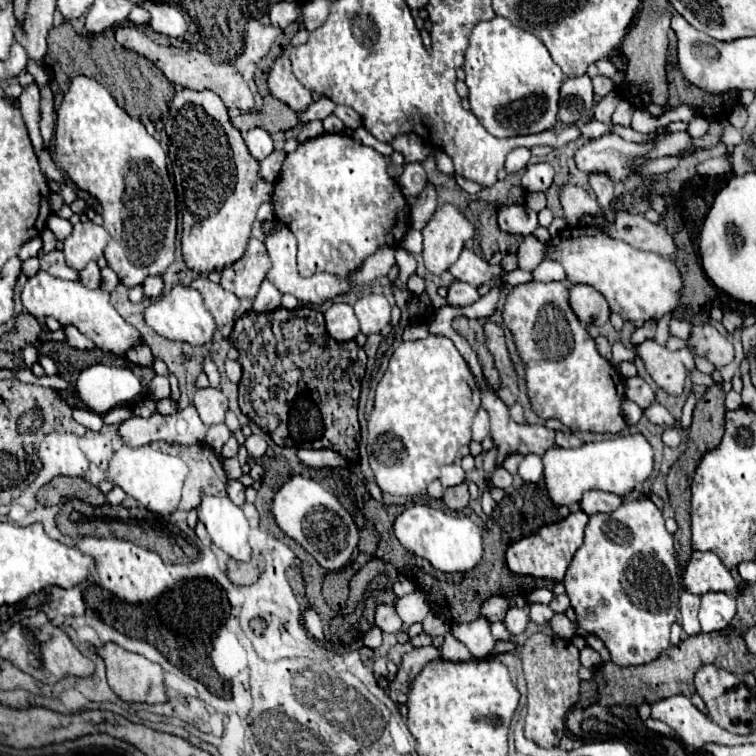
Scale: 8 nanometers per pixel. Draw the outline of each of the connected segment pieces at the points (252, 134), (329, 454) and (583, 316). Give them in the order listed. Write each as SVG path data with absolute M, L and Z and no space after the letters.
M254 128L246 134L244 138L246 146L248 146L248 152L256 158L256 160L264 160L272 150L274 150L274 144L272 144L272 138L266 130L262 128Z
M298 450L300 462L310 468L326 468L326 466L344 466L344 458L332 450Z
M586 284L570 286L570 308L582 324L592 326L604 326L610 316L610 308L604 296Z

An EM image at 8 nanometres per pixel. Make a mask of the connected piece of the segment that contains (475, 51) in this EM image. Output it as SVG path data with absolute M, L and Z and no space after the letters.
M500 16L476 24L466 50L464 72L470 110L492 136L508 138L536 134L556 126L560 84L564 74L550 58L544 42L532 32L522 30L508 18Z

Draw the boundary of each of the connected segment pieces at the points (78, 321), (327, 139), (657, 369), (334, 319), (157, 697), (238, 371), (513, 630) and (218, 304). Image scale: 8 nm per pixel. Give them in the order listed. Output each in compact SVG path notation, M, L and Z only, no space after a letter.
M38 270L36 276L28 278L26 284L22 286L22 306L38 320L42 318L56 318L62 326L74 326L78 328L82 334L86 334L90 340L96 342L98 348L114 352L124 356L124 352L128 348L132 348L132 344L136 340L140 340L140 332L136 328L132 328L128 322L124 322L124 318L116 312L116 308L110 302L110 294L102 288L88 288L80 282L72 282L72 280L62 280L56 278L44 270Z
M326 132L302 142L294 152L290 152L274 182L272 206L274 218L288 226L298 240L298 272L304 278L318 272L330 272L342 278L358 268L378 248L400 244L410 230L410 206L398 182L390 178L386 158L346 134Z
M646 340L638 346L638 354L644 360L652 380L664 392L682 394L684 382L688 378L688 370L674 352L670 352L666 346L660 346L654 340Z
M332 304L326 310L324 318L328 334L338 342L354 340L360 334L360 322L354 314L354 308L348 304Z
M112 642L98 648L98 656L106 664L108 684L118 694L118 698L122 698L124 702L146 702L146 704L166 702L164 670L160 668L160 664L154 664L154 662L146 660L144 656L128 652L128 650L124 650L124 648L120 648L118 644L112 644Z
M226 360L226 376L230 378L232 384L238 384L240 382L240 376L242 376L242 368L236 360Z
M524 606L524 608L508 608L502 622L510 630L510 634L522 634L526 630L526 624L528 624L528 606Z
M198 276L192 282L192 288L196 288L204 296L206 308L212 312L218 326L228 324L234 318L236 310L240 308L240 300L234 294L222 290L220 284L210 282L206 276Z

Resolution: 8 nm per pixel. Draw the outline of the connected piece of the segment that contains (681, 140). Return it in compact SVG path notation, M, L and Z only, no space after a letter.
M674 132L668 140L662 140L660 144L656 144L656 148L650 152L650 156L660 158L660 156L680 156L680 158L688 158L696 154L696 146L694 146L694 138L688 132Z

